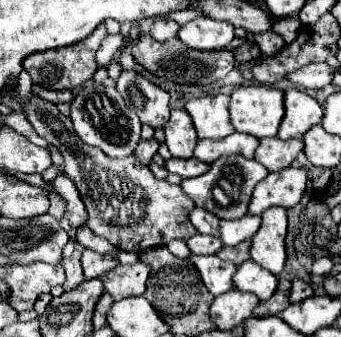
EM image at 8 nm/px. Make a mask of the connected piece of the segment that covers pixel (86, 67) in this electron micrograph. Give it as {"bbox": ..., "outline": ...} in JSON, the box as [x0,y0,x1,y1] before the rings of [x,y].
{"bbox":[23,25,107,91],"outline":[[[105,25],[97,27],[87,39],[73,43],[69,47],[59,47],[57,51],[41,51],[37,55],[29,55],[23,63],[23,69],[31,73],[33,81],[39,83],[45,89],[53,89],[53,91],[61,91],[61,89],[77,89],[83,83],[87,83],[93,73],[97,71],[97,63],[95,63],[95,53],[101,45],[101,41],[107,37],[107,29]]]}

